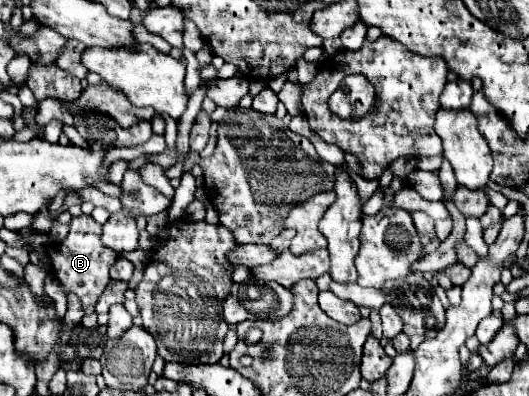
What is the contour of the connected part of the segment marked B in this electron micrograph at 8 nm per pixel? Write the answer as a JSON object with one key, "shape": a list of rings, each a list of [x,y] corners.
{"shape":[[[80,215],[70,221],[70,233],[62,243],[52,243],[48,247],[48,257],[54,267],[54,275],[60,281],[64,293],[76,293],[82,301],[82,309],[86,315],[94,313],[94,305],[104,291],[104,287],[110,283],[108,269],[114,265],[118,255],[110,251],[108,247],[102,247],[100,241],[102,225],[98,225],[90,215]]]}

